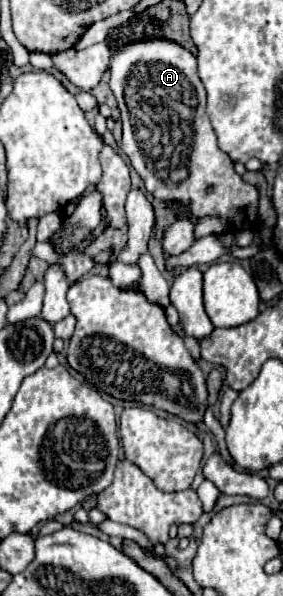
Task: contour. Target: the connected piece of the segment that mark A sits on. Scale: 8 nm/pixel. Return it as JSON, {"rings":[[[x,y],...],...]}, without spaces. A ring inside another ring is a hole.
{"rings":[[[145,39],[133,41],[117,49],[111,61],[111,91],[119,103],[121,121],[123,121],[123,151],[127,153],[131,165],[145,183],[145,189],[163,201],[181,201],[185,203],[195,217],[221,215],[231,221],[233,231],[255,229],[257,227],[257,189],[237,175],[235,165],[227,153],[217,145],[215,131],[209,117],[205,115],[205,89],[197,77],[197,59],[179,43],[169,39]],[[213,185],[213,191],[207,193],[207,187]]]}

